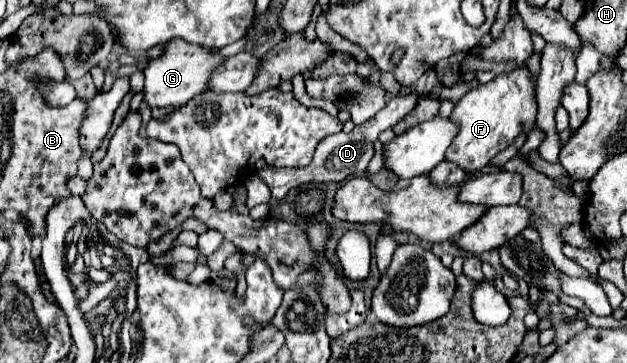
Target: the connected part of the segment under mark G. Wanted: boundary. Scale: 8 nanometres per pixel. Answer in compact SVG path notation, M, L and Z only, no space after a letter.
M171 39L163 47L163 55L151 59L145 67L145 101L151 107L181 107L209 87L211 75L225 63L225 57L215 47L201 47Z

